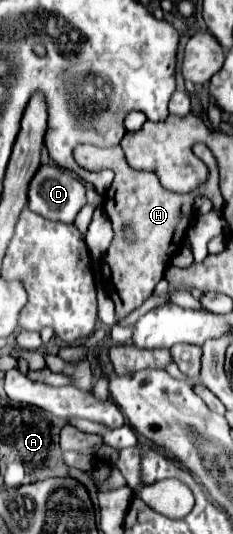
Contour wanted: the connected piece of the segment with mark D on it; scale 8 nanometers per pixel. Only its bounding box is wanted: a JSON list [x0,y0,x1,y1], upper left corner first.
[28,166,84,224]

